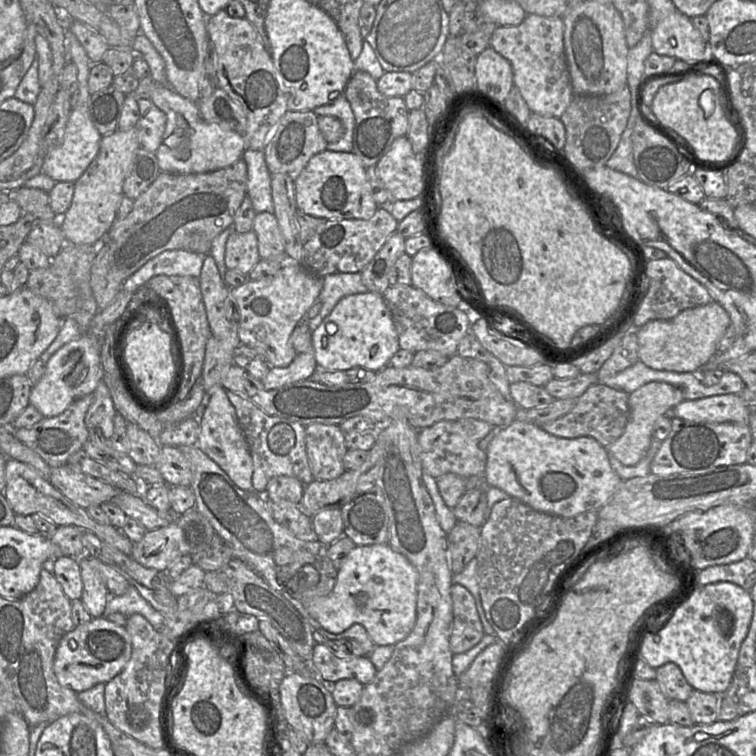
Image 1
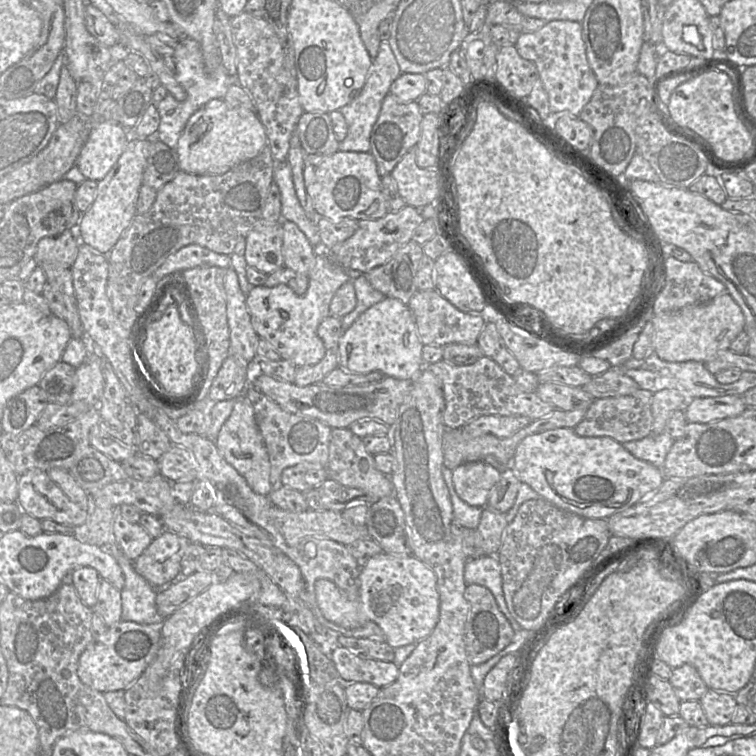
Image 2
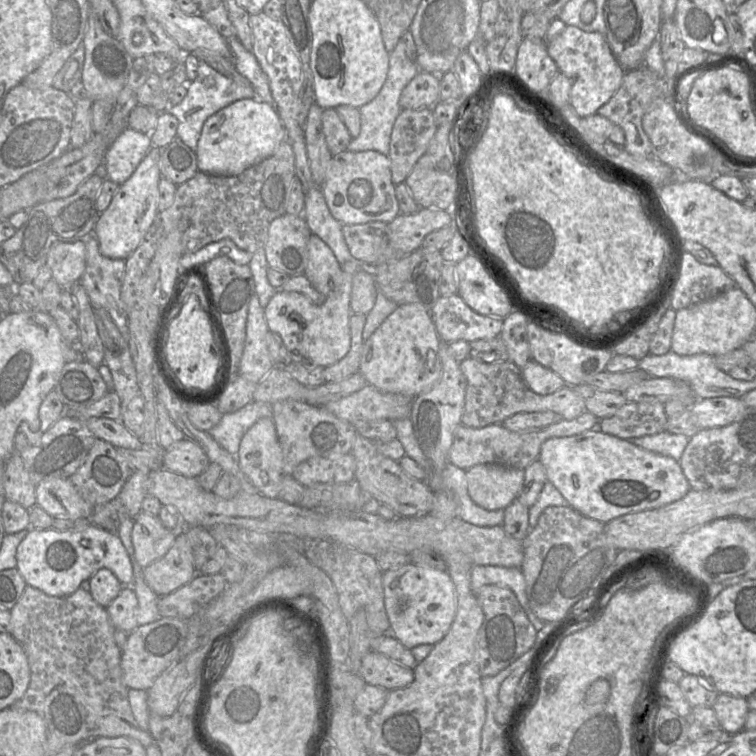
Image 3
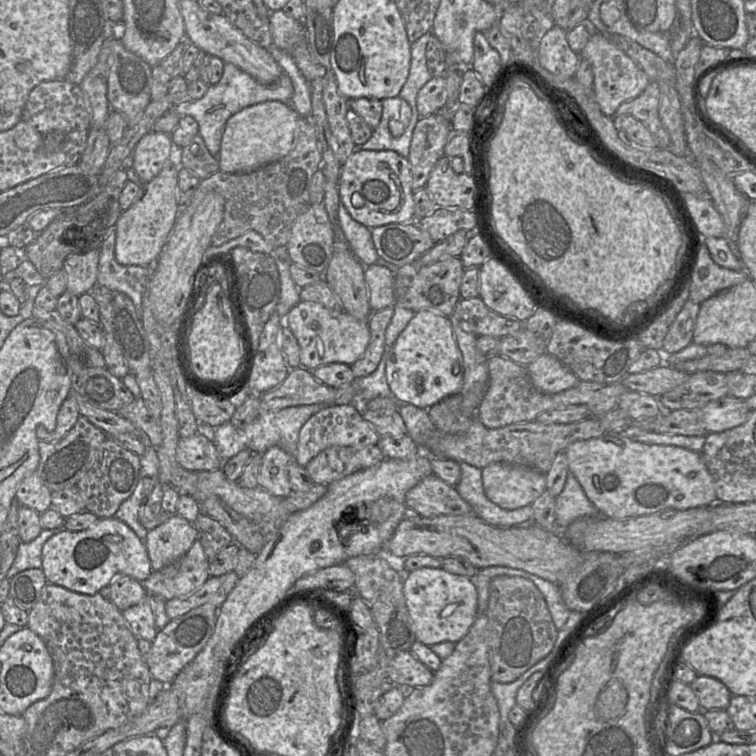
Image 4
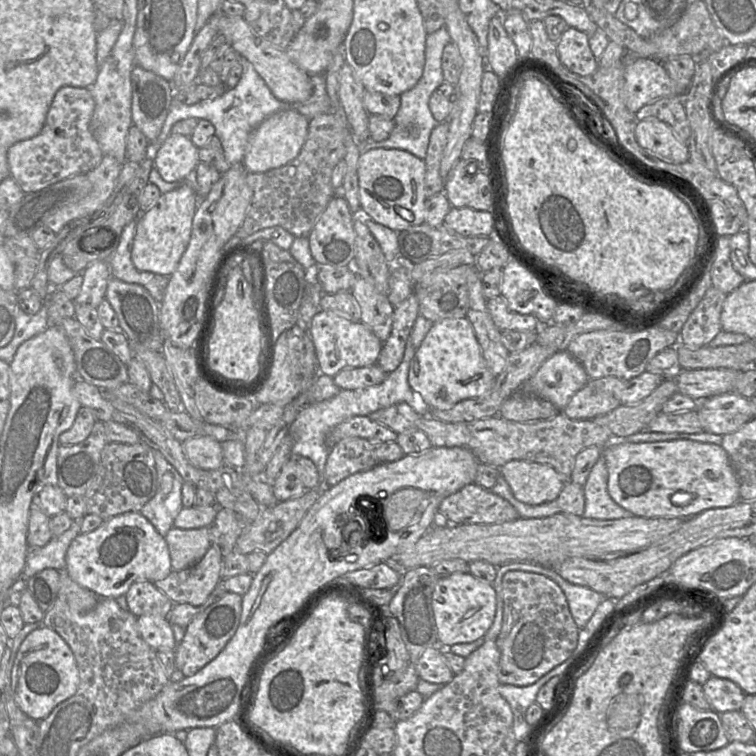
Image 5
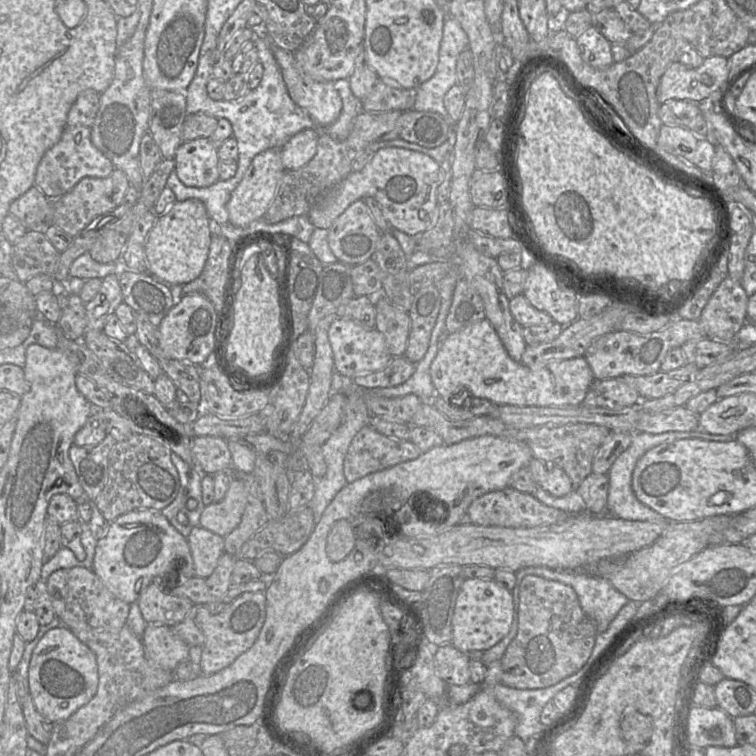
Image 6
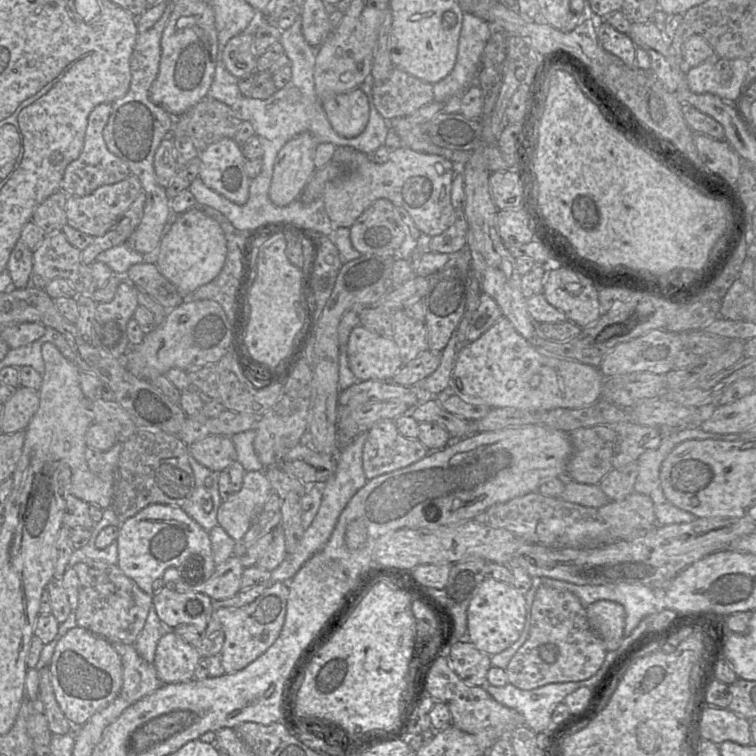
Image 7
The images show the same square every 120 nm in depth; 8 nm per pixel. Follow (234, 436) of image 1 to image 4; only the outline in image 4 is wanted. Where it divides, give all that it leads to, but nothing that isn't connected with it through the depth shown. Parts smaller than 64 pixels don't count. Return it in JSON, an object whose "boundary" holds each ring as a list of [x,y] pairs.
{"boundary":[[[271,446],[259,453],[259,458],[257,487],[279,498],[291,495],[289,471],[293,464],[298,464],[294,456],[279,446]]]}

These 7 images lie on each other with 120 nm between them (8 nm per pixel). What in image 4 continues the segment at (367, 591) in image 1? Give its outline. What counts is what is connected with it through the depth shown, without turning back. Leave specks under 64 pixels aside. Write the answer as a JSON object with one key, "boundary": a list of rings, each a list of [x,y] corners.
{"boundary":[[[419,568],[404,577],[403,595],[413,622],[417,642],[427,646],[457,643],[469,632],[478,613],[478,593],[470,578],[441,568]]]}

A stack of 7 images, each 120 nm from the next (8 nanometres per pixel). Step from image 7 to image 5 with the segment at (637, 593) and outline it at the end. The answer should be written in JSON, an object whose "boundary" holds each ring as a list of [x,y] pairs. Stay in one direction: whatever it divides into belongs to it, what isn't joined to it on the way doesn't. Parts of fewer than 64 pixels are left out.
{"boundary":[[[514,562],[497,568],[497,576],[492,583],[496,595],[502,595],[501,581],[509,571],[524,571],[544,575],[552,579],[562,589],[568,602],[570,613],[579,628],[584,628],[597,607],[607,597],[584,586],[572,584],[562,578],[552,567],[537,563]]]}

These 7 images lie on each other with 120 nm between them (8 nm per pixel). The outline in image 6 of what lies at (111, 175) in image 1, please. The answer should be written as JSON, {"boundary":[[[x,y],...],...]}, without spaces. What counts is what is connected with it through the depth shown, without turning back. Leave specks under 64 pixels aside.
{"boundary":[[[197,199],[176,201],[162,215],[158,216],[149,231],[144,245],[147,270],[161,279],[173,284],[186,284],[197,279],[207,261],[213,234],[210,227],[210,217],[205,205]]]}

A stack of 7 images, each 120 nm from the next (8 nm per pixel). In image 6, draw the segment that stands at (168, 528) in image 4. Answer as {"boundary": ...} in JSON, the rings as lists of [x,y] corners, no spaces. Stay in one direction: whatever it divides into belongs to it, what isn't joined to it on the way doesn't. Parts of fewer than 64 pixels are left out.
{"boundary":[[[195,526],[186,537],[196,576],[207,577],[215,570],[224,551],[224,537]]]}

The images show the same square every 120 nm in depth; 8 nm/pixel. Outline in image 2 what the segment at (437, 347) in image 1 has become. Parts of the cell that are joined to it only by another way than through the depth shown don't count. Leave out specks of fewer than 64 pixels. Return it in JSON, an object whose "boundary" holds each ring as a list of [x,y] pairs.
{"boundary":[[[435,289],[416,292],[407,306],[414,316],[418,335],[424,346],[446,346],[451,343],[475,344],[487,324],[486,317],[459,310]]]}

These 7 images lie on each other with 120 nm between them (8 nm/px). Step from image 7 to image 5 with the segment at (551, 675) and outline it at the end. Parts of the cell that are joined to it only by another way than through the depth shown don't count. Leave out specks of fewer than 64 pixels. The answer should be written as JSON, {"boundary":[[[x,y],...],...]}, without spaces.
{"boundary":[[[509,571],[501,585],[503,621],[495,641],[500,650],[499,682],[532,685],[572,656],[580,628],[570,613],[565,594],[552,579],[536,573]]]}

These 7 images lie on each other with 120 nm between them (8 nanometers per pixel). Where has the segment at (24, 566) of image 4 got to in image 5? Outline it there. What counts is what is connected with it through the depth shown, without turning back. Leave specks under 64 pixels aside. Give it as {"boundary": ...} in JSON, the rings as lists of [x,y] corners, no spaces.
{"boundary":[[[75,521],[70,529],[59,537],[53,537],[45,546],[30,547],[21,579],[27,580],[45,569],[64,570],[67,549],[79,534],[81,534],[80,521]]]}

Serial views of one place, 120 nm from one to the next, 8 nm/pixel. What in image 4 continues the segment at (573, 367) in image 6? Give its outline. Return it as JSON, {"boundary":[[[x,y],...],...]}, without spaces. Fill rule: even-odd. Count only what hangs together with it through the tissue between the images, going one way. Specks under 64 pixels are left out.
{"boundary":[[[427,310],[415,312],[385,353],[385,376],[397,402],[423,409],[458,393],[463,385],[463,364],[450,317]],[[548,353],[536,358],[526,368],[533,386],[545,393],[562,392],[580,381],[570,368]]]}

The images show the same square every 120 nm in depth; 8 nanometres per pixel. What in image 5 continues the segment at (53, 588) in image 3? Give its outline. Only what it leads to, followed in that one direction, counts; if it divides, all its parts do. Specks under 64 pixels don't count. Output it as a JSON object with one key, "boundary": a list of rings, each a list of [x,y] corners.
{"boundary":[[[131,511],[105,519],[96,530],[79,534],[66,552],[64,570],[80,586],[100,598],[125,596],[135,582],[155,582],[166,578],[172,571],[167,542],[140,512]]]}

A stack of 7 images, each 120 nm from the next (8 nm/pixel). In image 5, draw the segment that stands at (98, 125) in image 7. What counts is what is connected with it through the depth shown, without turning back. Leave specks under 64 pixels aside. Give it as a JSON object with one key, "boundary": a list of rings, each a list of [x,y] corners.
{"boundary":[[[63,86],[57,90],[41,131],[32,138],[16,142],[7,151],[9,177],[23,193],[86,174],[101,163],[104,153],[90,131],[93,110],[94,100],[88,88]]]}

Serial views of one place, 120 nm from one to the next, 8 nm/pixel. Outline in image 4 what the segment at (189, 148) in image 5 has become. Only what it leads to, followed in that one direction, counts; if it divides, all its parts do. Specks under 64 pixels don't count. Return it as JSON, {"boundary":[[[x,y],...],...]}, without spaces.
{"boundary":[[[151,131],[137,143],[131,169],[140,180],[150,181],[155,178],[166,165],[171,165],[171,153],[175,146],[171,136],[166,133]]]}

